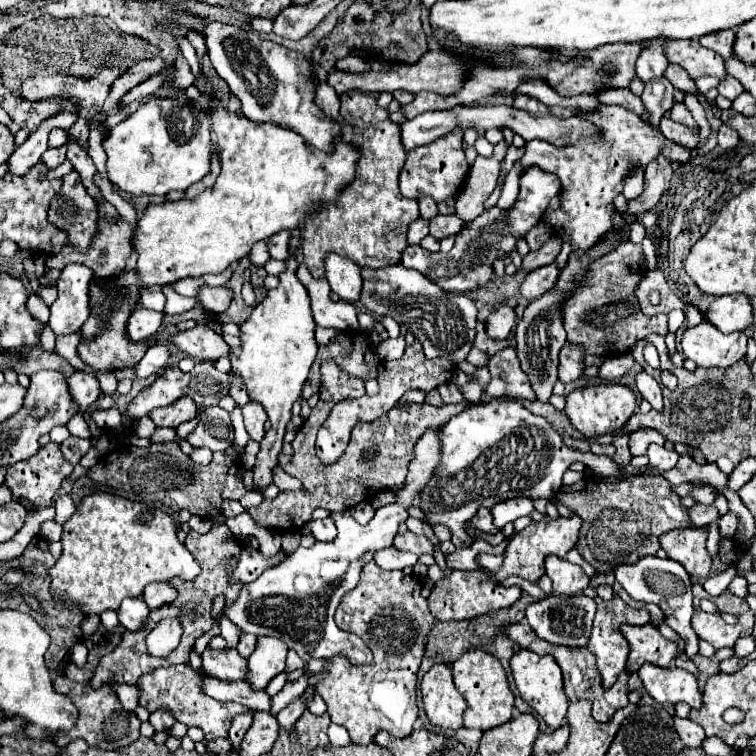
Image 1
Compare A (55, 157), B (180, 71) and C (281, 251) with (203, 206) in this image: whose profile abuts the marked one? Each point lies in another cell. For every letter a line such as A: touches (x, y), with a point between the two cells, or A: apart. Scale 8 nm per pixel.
A: apart
B: touches (188, 65)
C: touches (278, 232)

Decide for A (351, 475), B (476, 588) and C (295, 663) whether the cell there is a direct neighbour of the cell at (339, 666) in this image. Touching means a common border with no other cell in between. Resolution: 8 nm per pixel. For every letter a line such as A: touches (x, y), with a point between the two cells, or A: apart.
A: apart
B: touches (430, 611)
C: apart

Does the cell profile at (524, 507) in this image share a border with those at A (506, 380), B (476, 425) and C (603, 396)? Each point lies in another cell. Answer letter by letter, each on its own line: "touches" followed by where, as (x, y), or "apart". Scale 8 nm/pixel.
A: apart
B: touches (513, 497)
C: apart

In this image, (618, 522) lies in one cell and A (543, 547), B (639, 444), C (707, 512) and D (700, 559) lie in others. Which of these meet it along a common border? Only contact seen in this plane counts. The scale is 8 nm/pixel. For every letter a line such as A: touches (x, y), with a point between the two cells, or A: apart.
A: touches (580, 528)
B: apart
C: touches (689, 517)
D: touches (669, 531)

